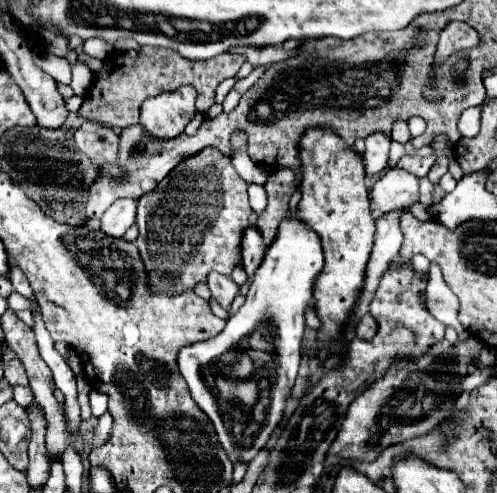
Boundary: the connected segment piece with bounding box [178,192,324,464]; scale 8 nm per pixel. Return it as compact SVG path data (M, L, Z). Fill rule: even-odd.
M294 192L294 193L293 193L293 194L292 194L292 196L291 196L291 198L290 198L290 202L289 202L289 207L290 207L290 212L292 212L292 218L290 218L290 220L284 220L284 222L282 222L282 224L280 224L280 230L278 230L278 236L276 236L276 240L274 240L274 242L272 242L272 246L270 246L270 248L268 248L268 252L266 252L266 258L264 258L264 262L262 262L262 266L260 266L260 268L258 268L258 270L256 270L256 274L254 274L254 278L252 278L252 284L250 284L250 290L248 290L248 296L246 296L246 302L244 302L244 306L242 306L242 308L240 308L240 310L238 310L238 312L236 312L236 314L234 314L234 316L232 316L232 318L230 318L230 320L228 320L228 322L226 322L226 328L224 328L224 330L222 330L222 332L220 332L220 334L218 334L218 336L214 336L214 338L210 338L210 340L204 340L204 342L198 342L198 344L192 344L192 346L186 346L186 348L182 348L182 350L180 350L180 354L178 354L178 368L180 368L180 372L182 372L182 376L184 376L184 380L186 380L186 382L188 382L188 388L190 388L190 394L192 394L192 398L194 398L194 402L196 402L196 404L198 404L198 406L200 406L200 408L202 408L202 412L206 412L206 414L208 414L208 418L210 418L210 420L212 420L212 424L214 424L214 428L216 428L216 434L218 434L218 440L220 440L220 446L222 446L222 448L224 448L224 452L226 452L226 456L228 456L228 458L230 458L230 460L232 460L232 464L238 464L238 462L242 462L242 464L248 464L248 462L252 462L252 460L254 460L254 456L256 456L256 454L258 454L258 452L260 452L260 450L262 450L262 448L264 448L264 446L266 446L266 442L268 442L268 438L270 438L270 436L272 436L272 432L274 432L274 430L276 430L276 426L278 426L278 424L280 424L280 422L282 422L282 414L284 414L284 406L286 406L286 400L288 400L288 396L290 396L290 392L292 392L292 386L294 386L294 380L296 380L296 376L298 376L298 366L300 366L300 356L302 356L302 354L300 354L300 348L302 348L302 336L304 336L304 328L306 328L306 324L304 324L304 310L306 310L306 308L308 308L308 304L310 304L310 302L312 302L312 290L314 290L314 282L316 282L316 276L318 276L318 274L320 274L320 270L322 270L322 264L324 264L324 260L322 260L322 246L320 246L320 240L318 240L318 234L314 234L314 232L312 232L312 230L310 230L310 228L306 228L306 224L300 224L300 220L298 220L298 218L296 218L296 216L294 216L294 212L296 212L296 207L297 207L297 205L298 205L298 203L299 203L299 201L300 201L300 199L301 199L301 193L300 193L300 192ZM264 324L266 324L266 326L270 326L270 328L274 328L274 364L276 364L276 368L274 368L274 376L276 376L276 380L274 380L274 382L270 382L270 404L268 404L268 408L266 408L266 414L264 414L264 422L262 422L262 424L258 424L258 426L232 426L232 416L230 416L230 408L226 408L226 410L224 410L224 406L222 406L222 400L220 400L220 390L218 390L218 388L216 388L216 386L212 386L212 390L210 390L210 386L206 386L206 380L204 380L204 378L206 378L206 374L208 374L208 372L210 372L210 366L212 366L212 364L214 364L214 362L218 362L218 360L220 360L220 356L222 356L222 354L226 354L226 352L228 352L228 350L232 350L232 348L236 348L236 346L238 346L238 342L240 342L240 340L242 340L242 338L246 338L246 336L250 336L250 334L252 334L252 332L254 332L254 330L256 330L256 328L258 328L258 326L264 326Z

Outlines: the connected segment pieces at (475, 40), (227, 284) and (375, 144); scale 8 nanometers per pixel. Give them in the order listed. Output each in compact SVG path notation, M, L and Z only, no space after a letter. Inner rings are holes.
M452 22L448 24L442 34L440 34L440 42L438 42L438 50L436 50L436 62L446 60L452 52L462 50L462 48L474 48L480 44L480 36L478 32L474 32L468 24L464 22Z
M210 274L208 276L208 288L212 290L212 298L228 312L232 306L232 300L238 294L238 284L232 282L232 278L222 274Z
M376 132L376 134L372 134L372 136L368 136L368 138L366 138L366 148L368 148L368 152L364 152L364 156L362 156L366 174L368 174L368 176L372 176L372 174L378 174L378 172L382 172L382 170L386 168L386 162L388 162L390 138L388 138L388 136L384 136L382 132Z

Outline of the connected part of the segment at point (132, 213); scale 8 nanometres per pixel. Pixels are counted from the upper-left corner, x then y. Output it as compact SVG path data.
M118 200L104 212L100 230L106 236L122 238L124 232L134 224L134 220L136 220L136 202L134 200Z

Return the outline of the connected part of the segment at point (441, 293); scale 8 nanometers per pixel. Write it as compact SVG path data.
M430 264L430 280L428 280L428 288L426 288L426 306L434 318L438 318L444 324L450 324L458 332L460 342L470 338L466 328L458 322L458 300L444 284L438 264Z

